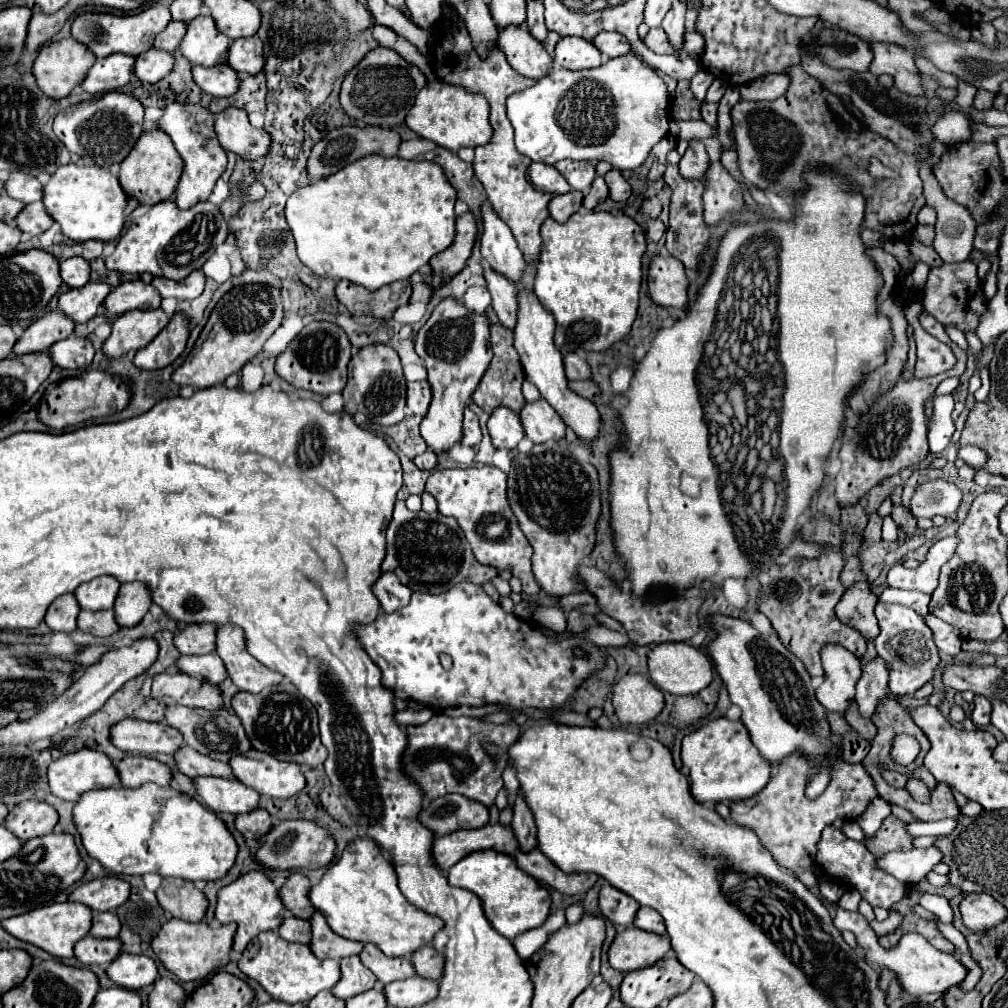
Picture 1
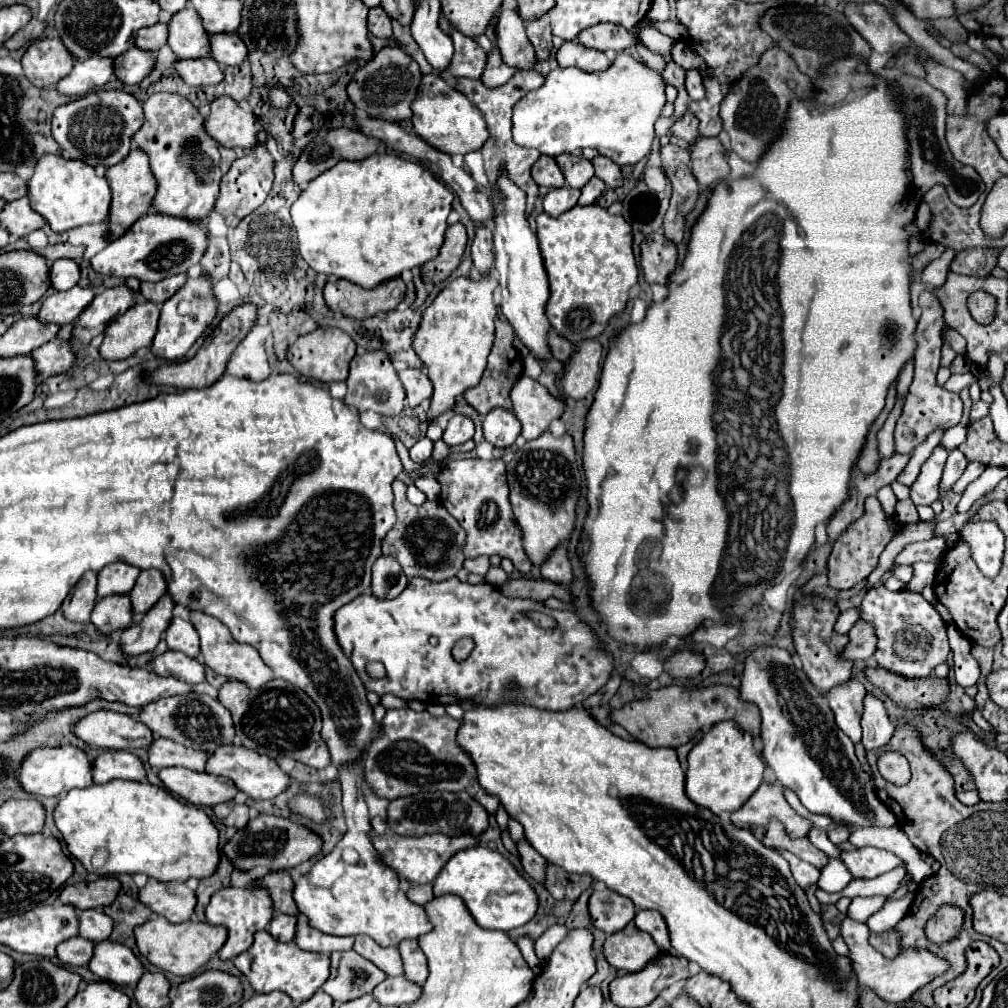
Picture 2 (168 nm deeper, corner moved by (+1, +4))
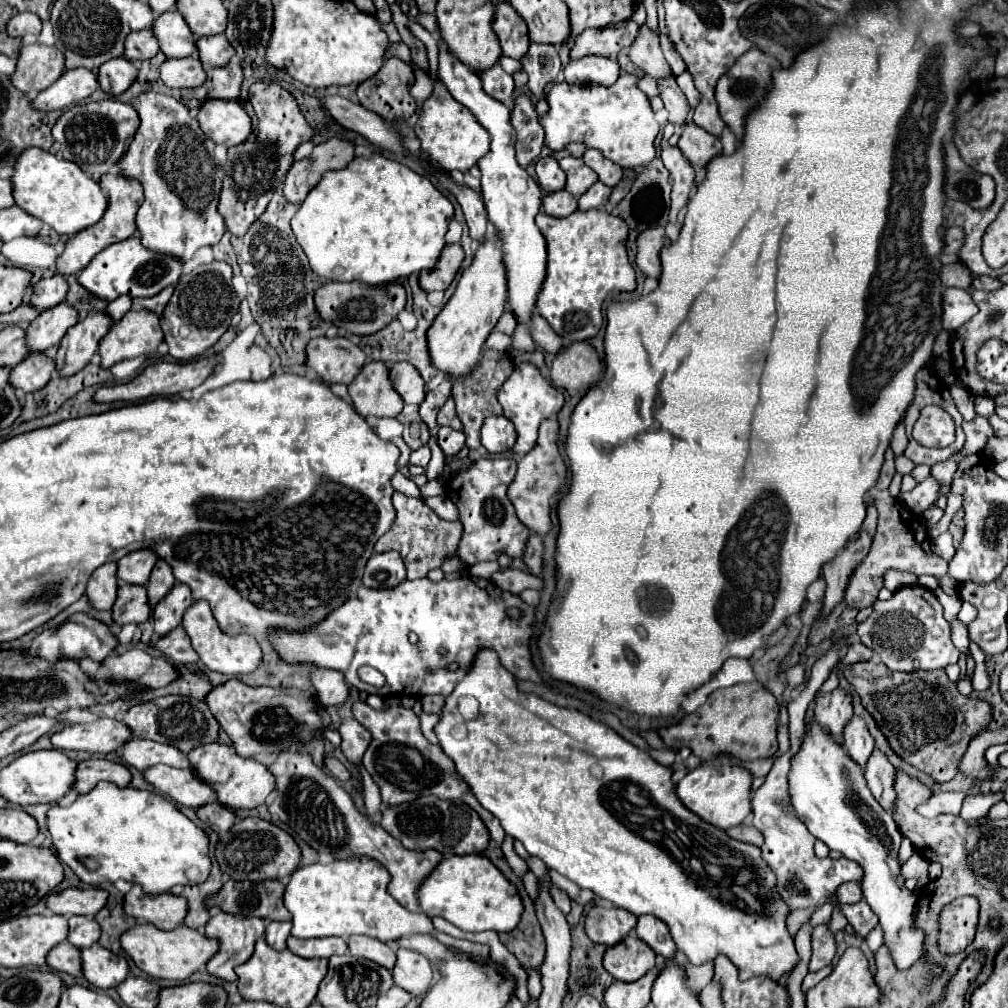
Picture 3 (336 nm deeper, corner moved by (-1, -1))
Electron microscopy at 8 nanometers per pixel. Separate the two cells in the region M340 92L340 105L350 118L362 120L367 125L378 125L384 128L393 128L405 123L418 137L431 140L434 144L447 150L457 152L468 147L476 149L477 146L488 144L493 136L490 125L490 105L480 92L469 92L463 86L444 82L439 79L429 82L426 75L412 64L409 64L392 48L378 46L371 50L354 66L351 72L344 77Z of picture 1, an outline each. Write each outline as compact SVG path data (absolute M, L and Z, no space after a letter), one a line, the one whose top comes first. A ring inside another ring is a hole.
M378 46L371 50L344 77L340 92L340 105L350 118L362 120L367 125L393 128L405 123L406 115L415 102L416 95L426 86L426 75L409 64L392 48Z
M439 79L427 82L416 95L414 105L406 115L405 124L418 137L454 152L465 147L476 149L477 146L484 146L493 136L490 105L486 97L480 92L469 92L463 86Z

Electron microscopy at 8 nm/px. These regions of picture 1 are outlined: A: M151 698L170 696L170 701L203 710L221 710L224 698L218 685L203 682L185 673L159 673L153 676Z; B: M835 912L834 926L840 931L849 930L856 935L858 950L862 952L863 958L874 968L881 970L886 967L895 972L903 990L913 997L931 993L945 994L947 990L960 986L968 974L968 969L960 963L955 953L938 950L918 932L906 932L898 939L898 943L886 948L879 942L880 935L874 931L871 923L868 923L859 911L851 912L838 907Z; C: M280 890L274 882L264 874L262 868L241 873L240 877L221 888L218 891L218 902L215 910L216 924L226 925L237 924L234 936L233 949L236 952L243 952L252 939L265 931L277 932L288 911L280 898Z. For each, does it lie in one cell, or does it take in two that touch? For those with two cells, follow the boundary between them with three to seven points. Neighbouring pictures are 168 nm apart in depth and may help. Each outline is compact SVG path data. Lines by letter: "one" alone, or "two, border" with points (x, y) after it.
A: one
B: one
C: one

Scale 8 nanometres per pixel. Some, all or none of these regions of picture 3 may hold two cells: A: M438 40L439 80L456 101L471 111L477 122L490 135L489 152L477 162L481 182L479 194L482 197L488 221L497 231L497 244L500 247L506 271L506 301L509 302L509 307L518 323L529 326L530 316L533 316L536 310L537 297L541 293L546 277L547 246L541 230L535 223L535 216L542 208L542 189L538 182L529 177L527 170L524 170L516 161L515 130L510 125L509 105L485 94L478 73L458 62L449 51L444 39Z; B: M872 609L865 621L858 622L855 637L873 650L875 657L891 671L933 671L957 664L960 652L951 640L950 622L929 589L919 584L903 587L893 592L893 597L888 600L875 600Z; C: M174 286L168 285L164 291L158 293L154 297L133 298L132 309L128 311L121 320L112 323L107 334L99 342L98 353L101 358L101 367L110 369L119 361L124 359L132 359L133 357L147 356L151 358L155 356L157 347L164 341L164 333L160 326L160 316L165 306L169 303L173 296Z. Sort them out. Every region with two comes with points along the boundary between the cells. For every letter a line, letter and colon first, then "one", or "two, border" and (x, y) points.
A: one
B: one
C: two, border (132, 309), (148, 309), (159, 316)

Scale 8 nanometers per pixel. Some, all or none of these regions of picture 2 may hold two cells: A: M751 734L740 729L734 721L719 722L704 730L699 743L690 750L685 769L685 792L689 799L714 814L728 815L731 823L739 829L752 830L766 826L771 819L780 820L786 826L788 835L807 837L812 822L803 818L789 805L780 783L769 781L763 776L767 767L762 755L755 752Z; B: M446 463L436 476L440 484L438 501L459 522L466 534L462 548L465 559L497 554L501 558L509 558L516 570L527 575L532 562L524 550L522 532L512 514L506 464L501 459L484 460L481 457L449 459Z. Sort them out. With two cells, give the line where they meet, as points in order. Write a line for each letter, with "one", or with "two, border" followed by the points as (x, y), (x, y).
A: two, border (765, 780), (738, 810), (727, 814)
B: one

